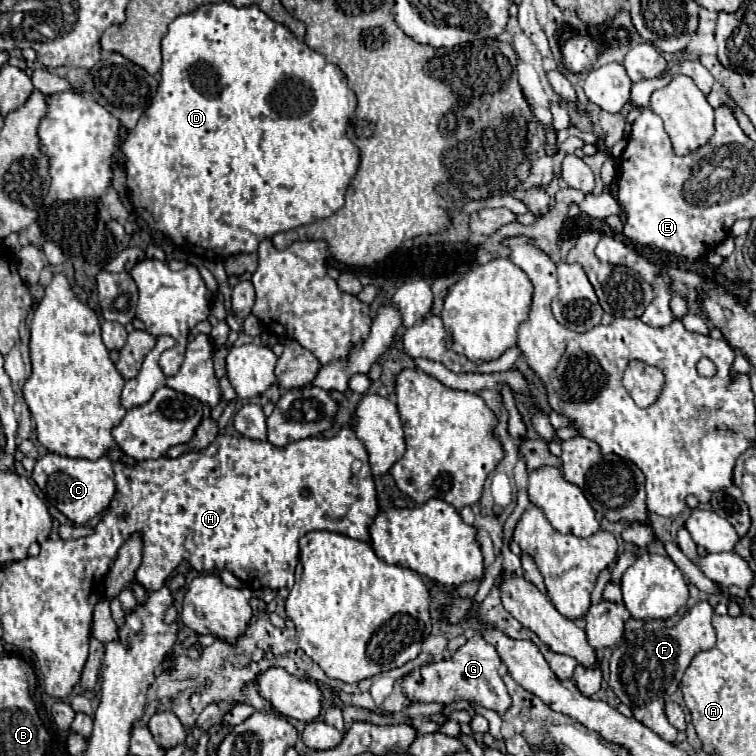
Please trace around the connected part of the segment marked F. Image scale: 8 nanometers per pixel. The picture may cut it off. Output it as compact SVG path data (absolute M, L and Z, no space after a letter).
M698 602L674 626L664 626L660 620L650 620L650 622L646 622L644 628L628 632L624 636L624 640L618 646L614 646L614 652L610 658L610 686L612 686L612 690L616 692L620 702L626 704L634 712L634 718L640 720L650 730L654 730L664 742L674 744L676 734L678 734L678 730L666 720L666 714L664 714L666 700L680 686L680 680L682 680L688 664L692 662L692 658L702 650L714 648L714 644L716 644L716 632L712 628L712 616L714 616L714 608L708 602Z

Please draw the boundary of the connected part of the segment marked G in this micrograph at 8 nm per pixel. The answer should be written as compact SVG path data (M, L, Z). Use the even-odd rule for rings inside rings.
M478 634L470 638L464 646L460 646L452 658L430 662L406 674L400 680L400 686L404 696L414 702L424 702L424 704L438 702L448 706L452 702L464 700L464 702L474 702L482 708L494 710L498 714L504 714L512 706L512 698L504 686L502 676L498 674L498 666L500 666L500 656L496 648L486 644L486 640L482 640L482 636Z

